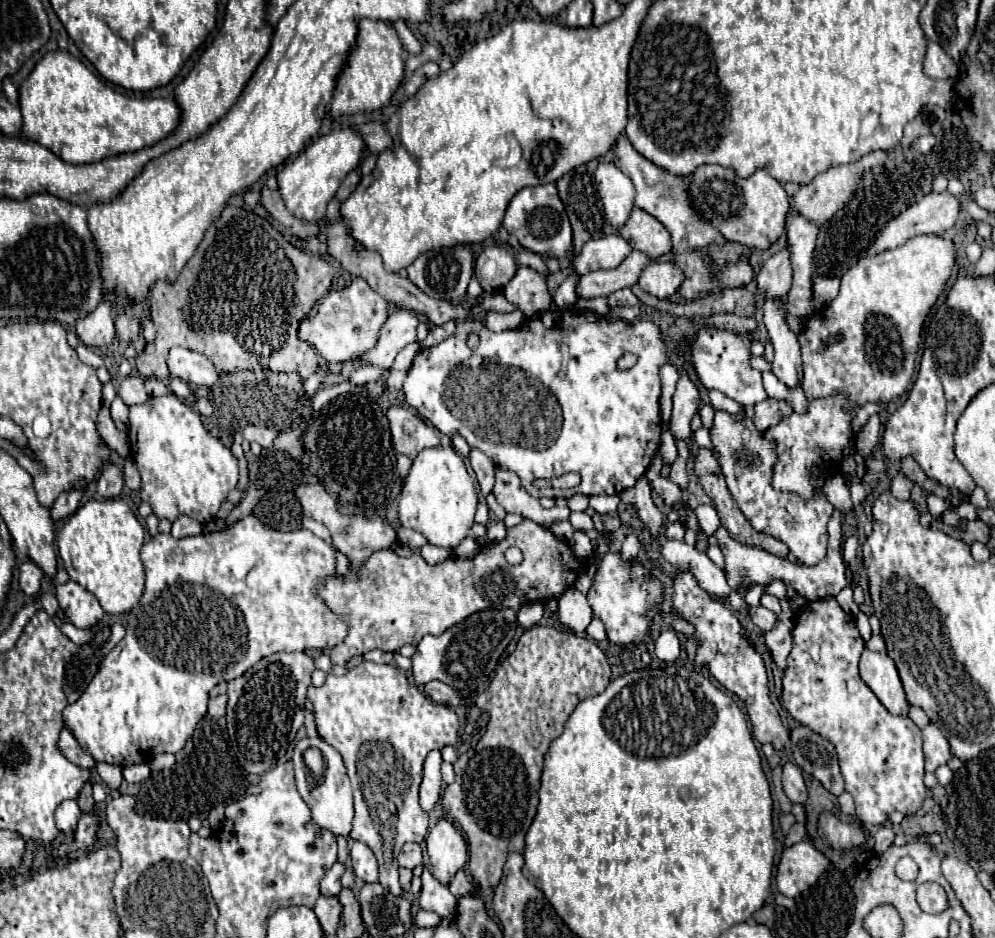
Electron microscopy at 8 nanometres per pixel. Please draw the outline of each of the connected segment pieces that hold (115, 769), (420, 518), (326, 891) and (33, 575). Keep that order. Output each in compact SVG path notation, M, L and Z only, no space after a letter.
M98 764L96 766L96 772L100 774L102 778L102 784L110 790L118 790L120 784L122 784L122 766L116 766L116 764Z
M430 448L422 450L404 480L400 494L400 522L404 528L422 532L430 544L454 550L462 538L468 536L474 524L474 510L478 494L474 482L464 466L464 460L452 448Z
M336 862L328 872L326 876L322 878L320 882L320 894L322 896L338 896L340 894L340 876L344 872L344 866L340 862Z
M24 562L20 566L20 588L26 596L36 596L40 592L40 580L44 572L34 562Z

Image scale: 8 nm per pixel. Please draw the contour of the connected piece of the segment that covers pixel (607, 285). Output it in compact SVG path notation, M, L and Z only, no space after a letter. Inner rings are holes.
M634 250L618 268L612 270L596 270L580 278L580 284L576 288L576 294L580 298L596 298L596 296L608 296L616 290L630 288L640 280L640 272L652 264L652 262L672 262L676 258L674 250L670 250L664 256L652 258L640 250Z

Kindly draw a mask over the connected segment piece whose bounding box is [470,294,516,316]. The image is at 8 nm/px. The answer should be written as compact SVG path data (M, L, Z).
M492 294L492 296L486 296L486 300L482 300L480 302L480 306L476 306L476 308L472 308L470 310L470 314L472 316L482 316L486 310L496 310L496 312L514 312L516 310L516 306L512 304L512 302L508 302L506 298L504 298L504 294Z

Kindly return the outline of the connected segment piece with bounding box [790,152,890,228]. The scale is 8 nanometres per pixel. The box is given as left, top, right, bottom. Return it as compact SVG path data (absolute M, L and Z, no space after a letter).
M870 152L866 156L862 156L858 162L854 164L846 164L846 166L836 166L836 168L830 168L826 170L824 174L816 176L810 184L804 184L800 186L800 190L790 196L790 212L800 212L800 216L808 216L808 220L816 220L816 224L820 224L820 228L824 228L824 224L850 200L852 192L856 190L856 182L858 182L858 176L880 164L880 162L886 162L890 154L888 152Z

